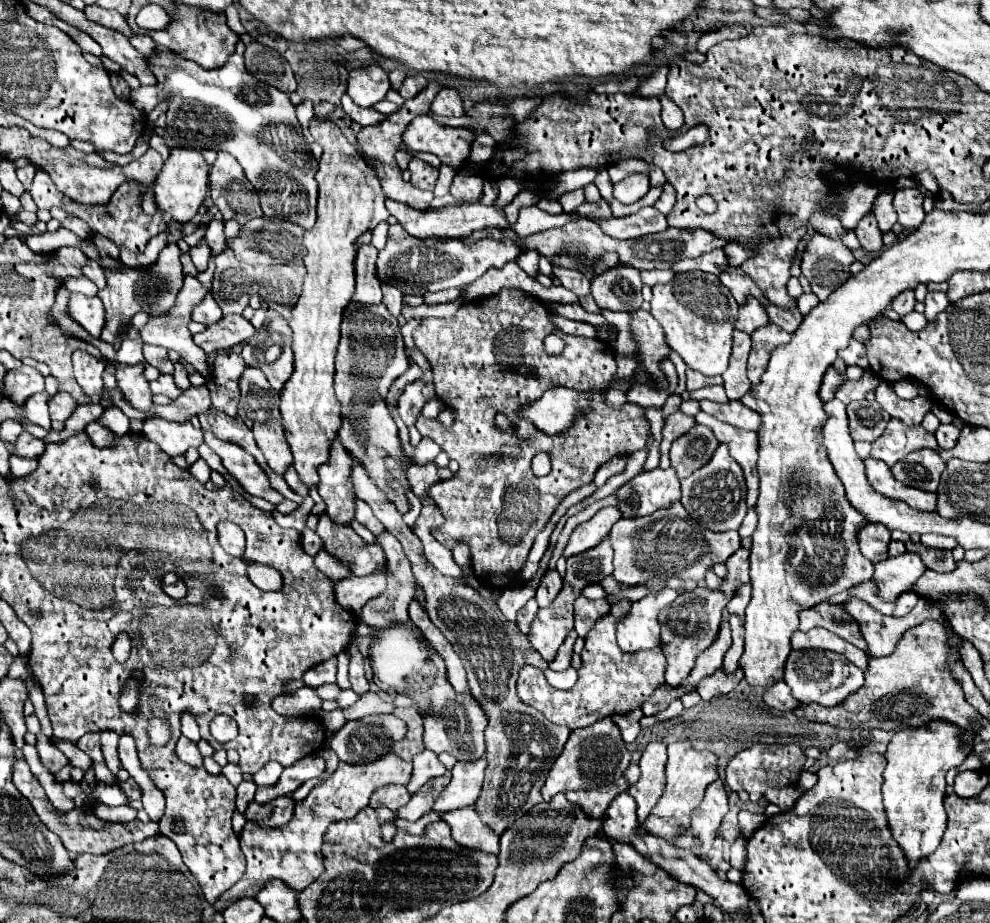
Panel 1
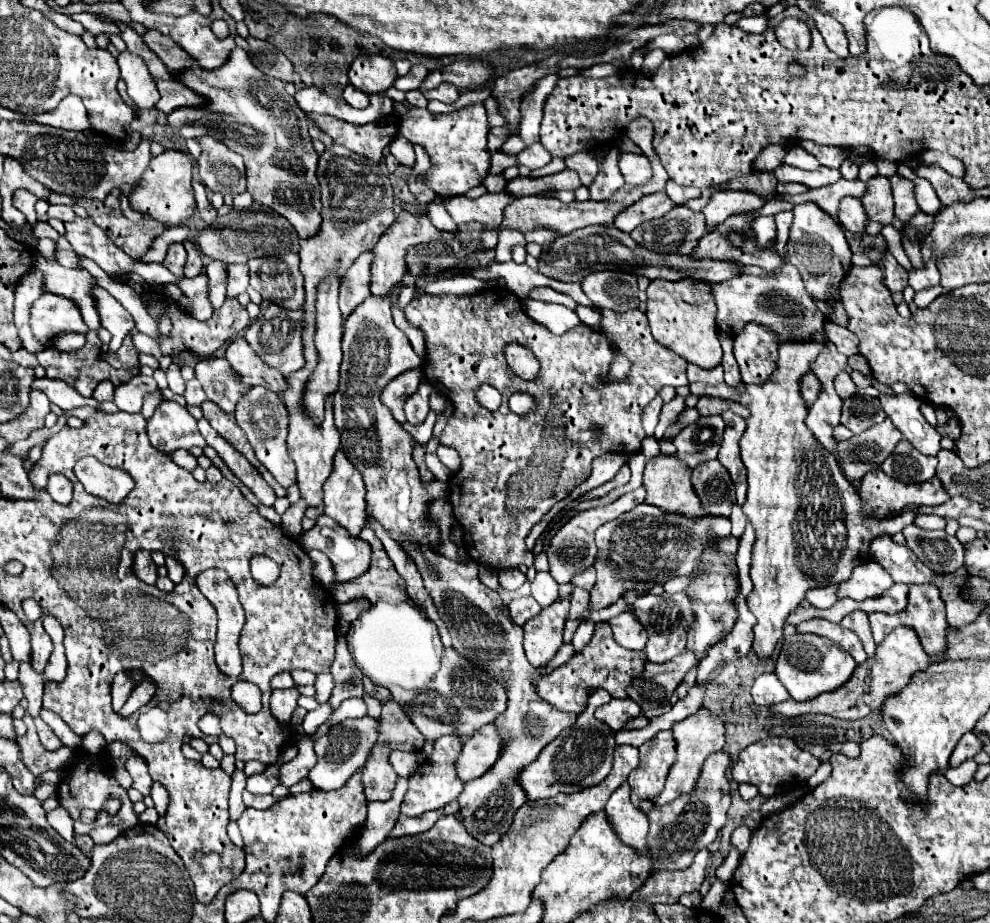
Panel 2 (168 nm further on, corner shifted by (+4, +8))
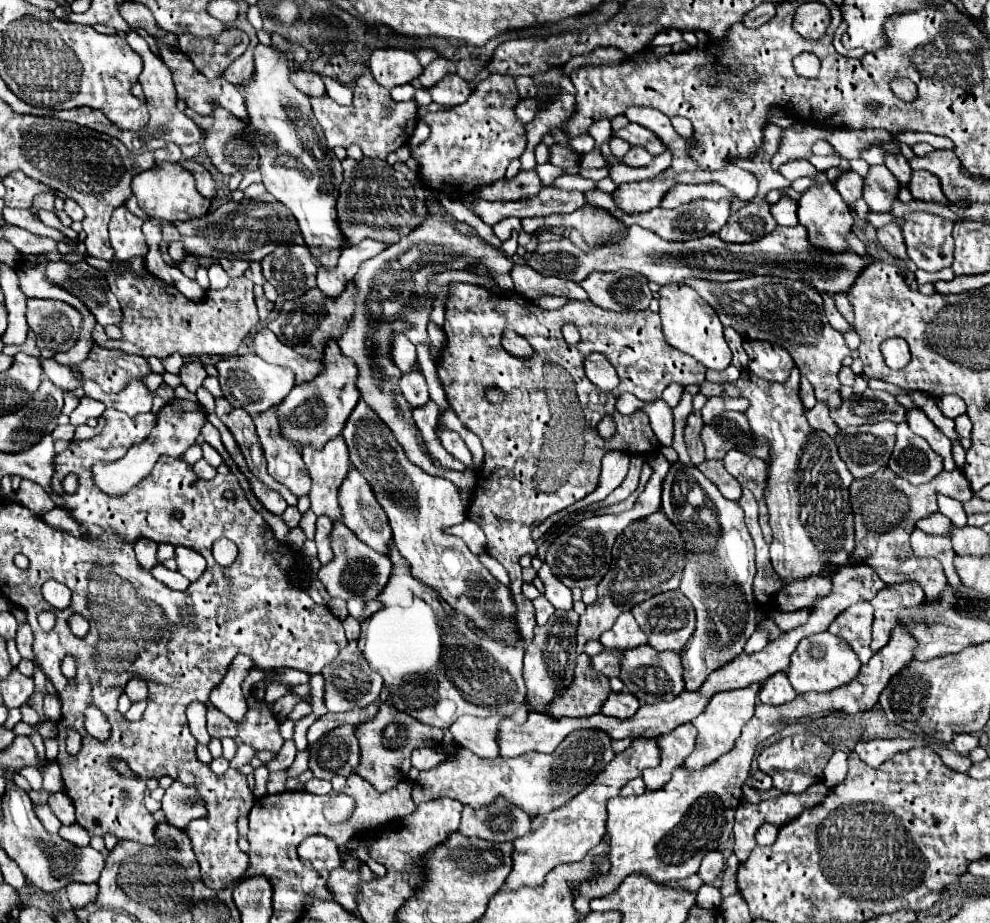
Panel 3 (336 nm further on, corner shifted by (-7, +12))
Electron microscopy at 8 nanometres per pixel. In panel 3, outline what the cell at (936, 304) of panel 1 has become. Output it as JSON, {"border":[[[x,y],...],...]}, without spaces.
{"border":[[[915,211],[905,215],[907,255],[923,271],[941,271],[953,263],[953,221]]]}

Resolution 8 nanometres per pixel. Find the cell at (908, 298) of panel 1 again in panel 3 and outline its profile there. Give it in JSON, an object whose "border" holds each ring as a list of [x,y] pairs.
{"border":[[[889,223],[889,225],[881,227],[881,229],[877,229],[877,239],[885,247],[885,251],[889,251],[891,255],[905,261],[905,265],[907,265],[907,269],[911,273],[917,271],[917,267],[911,263],[911,259],[907,259],[907,253],[905,253],[907,247],[903,247],[903,233],[901,233],[901,227],[897,223]]]}

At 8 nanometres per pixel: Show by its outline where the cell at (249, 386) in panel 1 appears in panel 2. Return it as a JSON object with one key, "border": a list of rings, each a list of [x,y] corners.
{"border":[[[252,387],[252,391],[248,395],[244,395],[244,399],[240,399],[240,407],[236,407],[236,421],[238,421],[240,429],[246,433],[256,459],[274,475],[274,479],[282,487],[290,487],[292,483],[296,483],[296,467],[294,467],[290,455],[286,453],[288,411],[286,411],[282,399],[264,387]]]}

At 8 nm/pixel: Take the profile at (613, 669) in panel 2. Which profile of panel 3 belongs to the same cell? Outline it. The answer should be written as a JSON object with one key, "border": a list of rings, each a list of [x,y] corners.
{"border":[[[605,649],[599,655],[591,657],[591,667],[607,677],[619,677],[623,661],[623,649]]]}

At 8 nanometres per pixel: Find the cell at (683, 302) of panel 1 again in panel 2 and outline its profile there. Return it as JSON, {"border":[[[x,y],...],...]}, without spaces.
{"border":[[[656,279],[648,285],[648,321],[654,339],[672,349],[676,355],[694,363],[702,369],[712,369],[720,365],[722,347],[718,343],[718,327],[716,327],[716,305],[712,303],[712,293],[706,283],[696,283],[694,279],[682,279],[680,283],[672,283],[666,279]]]}

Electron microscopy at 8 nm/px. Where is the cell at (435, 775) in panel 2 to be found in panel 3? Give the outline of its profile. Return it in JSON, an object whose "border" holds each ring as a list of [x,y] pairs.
{"border":[[[573,731],[551,755],[535,751],[513,759],[481,759],[469,749],[459,747],[455,751],[455,759],[447,759],[439,763],[439,767],[417,775],[413,785],[413,801],[423,803],[445,795],[477,809],[493,803],[495,797],[501,795],[535,817],[565,805],[571,797],[581,793],[615,757],[611,743],[613,739],[603,735],[603,731]]]}

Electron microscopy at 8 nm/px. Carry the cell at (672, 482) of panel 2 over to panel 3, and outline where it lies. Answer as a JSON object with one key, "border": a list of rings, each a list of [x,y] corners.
{"border":[[[677,461],[671,463],[663,479],[663,513],[683,531],[687,547],[687,565],[679,591],[689,597],[697,611],[697,629],[681,651],[685,667],[685,690],[696,691],[705,677],[743,653],[747,639],[757,629],[757,603],[753,597],[755,547],[743,521],[739,503],[729,501],[695,467]]]}

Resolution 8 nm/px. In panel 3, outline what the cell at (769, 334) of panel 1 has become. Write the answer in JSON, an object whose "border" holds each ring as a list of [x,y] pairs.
{"border":[[[743,341],[743,349],[749,355],[749,369],[767,381],[783,383],[793,369],[791,355],[783,351],[779,345],[771,345],[767,341]]]}

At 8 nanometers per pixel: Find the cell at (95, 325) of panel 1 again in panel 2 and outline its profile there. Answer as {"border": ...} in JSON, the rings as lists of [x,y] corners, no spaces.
{"border":[[[42,295],[32,303],[30,329],[46,347],[60,333],[88,333],[76,305],[70,299],[60,299],[60,295]]]}

